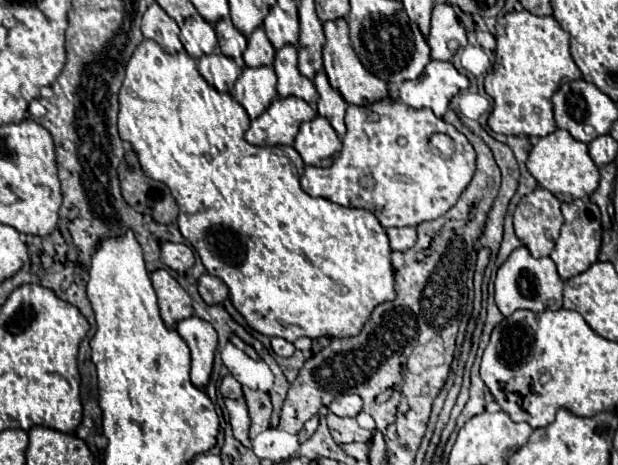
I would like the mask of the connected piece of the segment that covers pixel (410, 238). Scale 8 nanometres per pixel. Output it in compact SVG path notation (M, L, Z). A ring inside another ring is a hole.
M414 227L386 229L386 235L390 237L390 247L394 251L406 251L416 243L416 229Z

